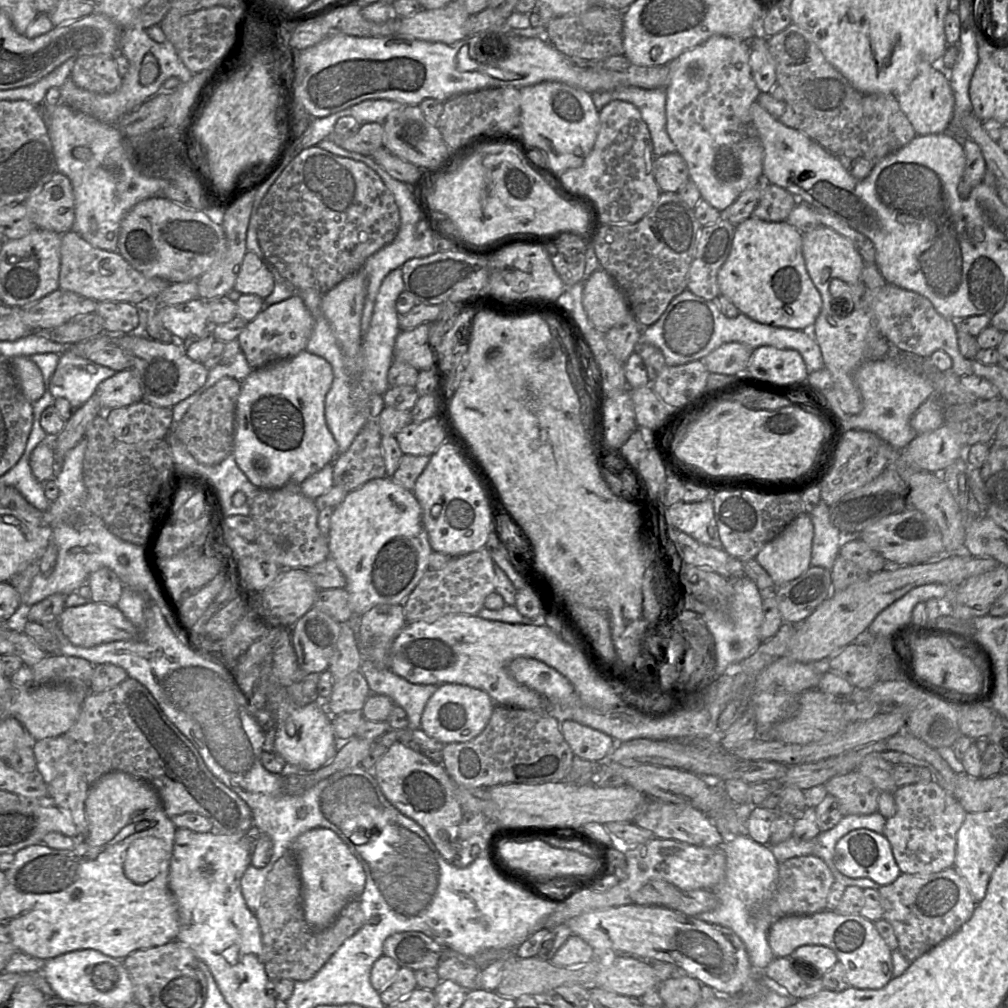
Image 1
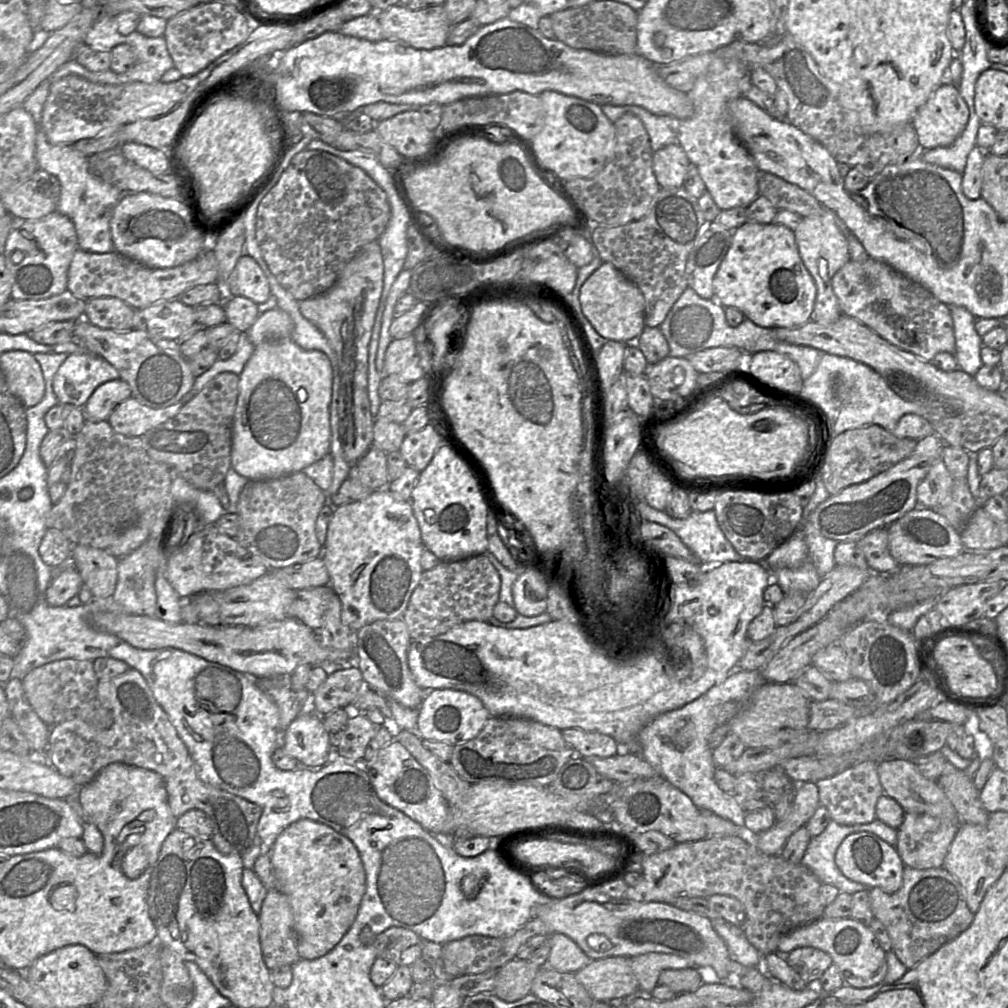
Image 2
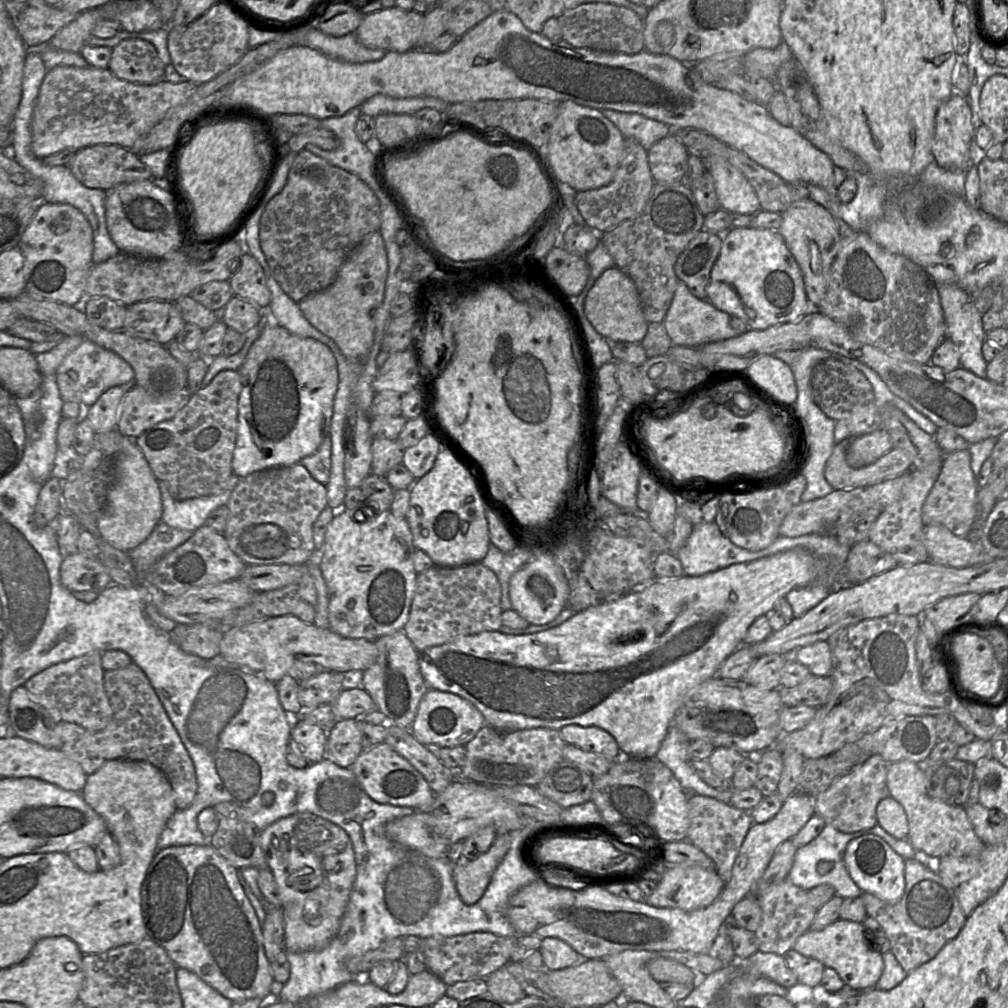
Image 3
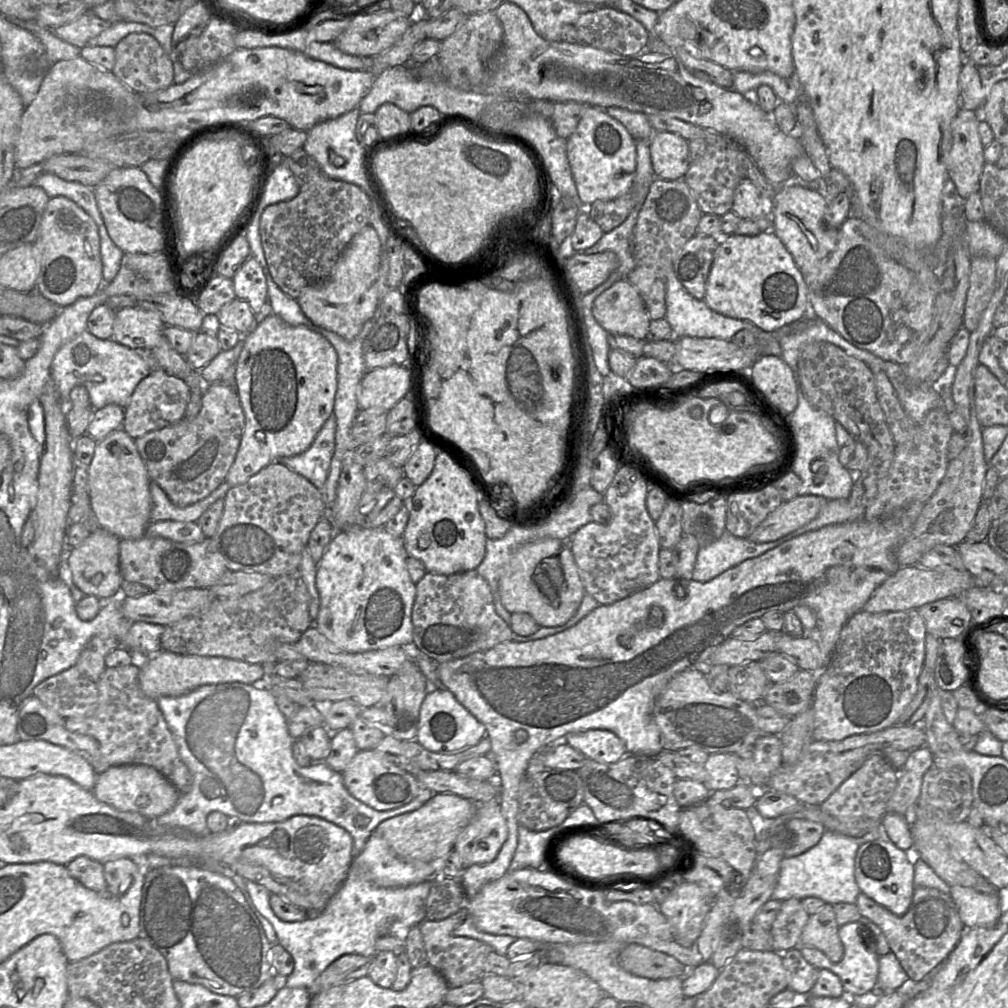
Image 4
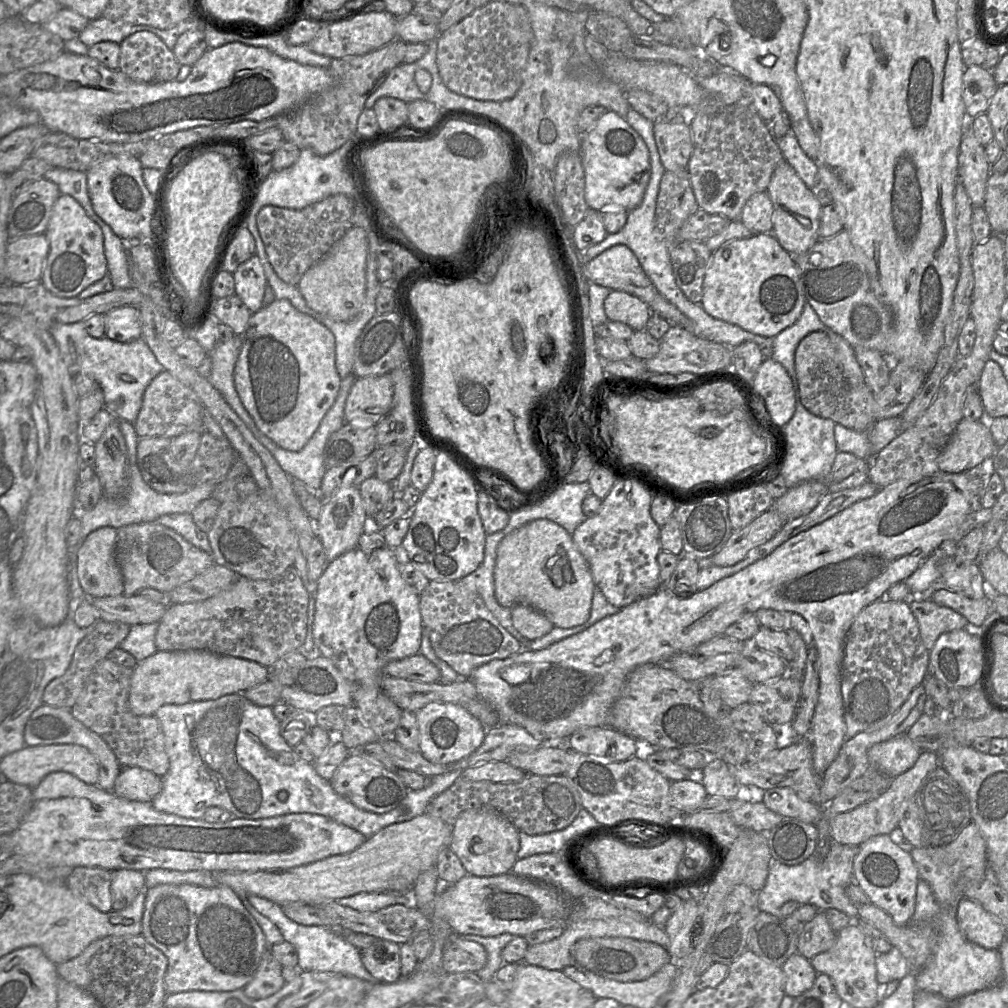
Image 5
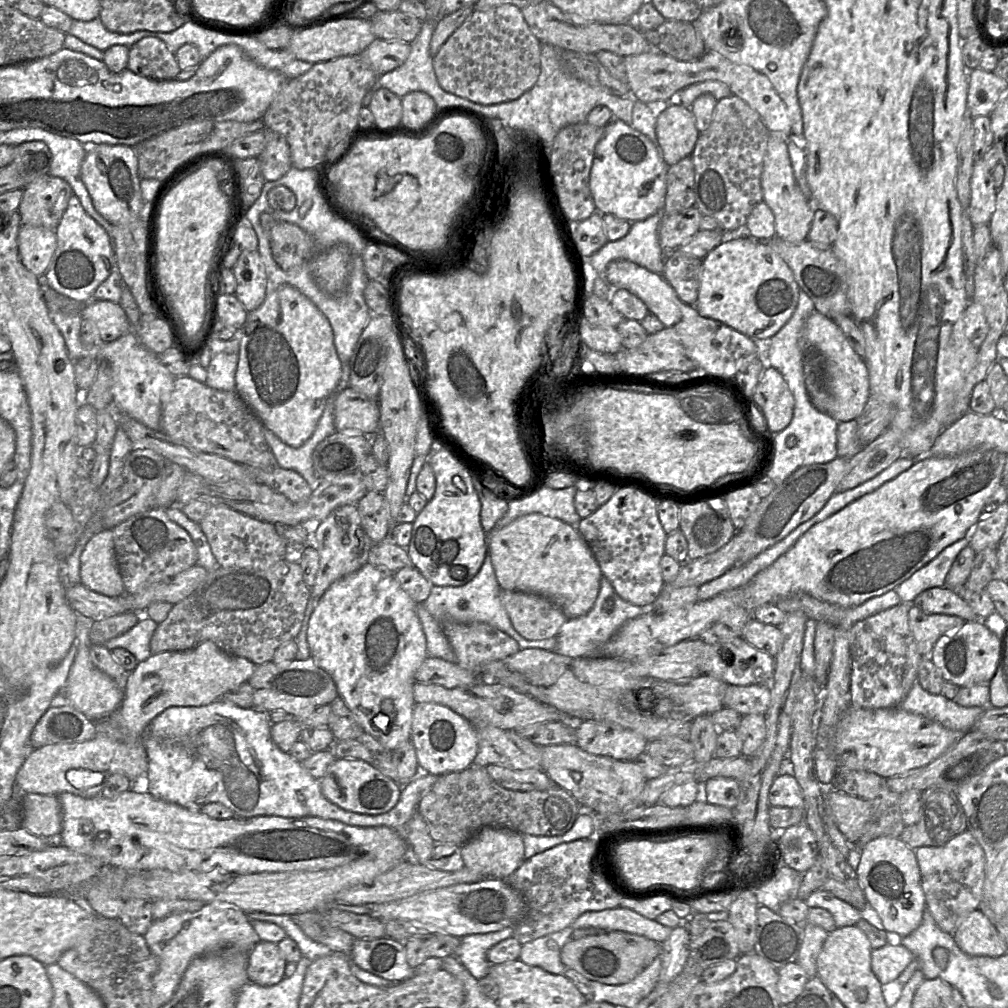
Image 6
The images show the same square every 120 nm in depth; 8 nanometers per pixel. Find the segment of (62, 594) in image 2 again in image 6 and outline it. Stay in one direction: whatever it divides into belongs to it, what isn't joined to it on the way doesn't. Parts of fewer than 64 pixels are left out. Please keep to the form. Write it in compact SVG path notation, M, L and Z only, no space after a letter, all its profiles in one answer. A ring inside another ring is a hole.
M103 530L85 545L80 556L81 583L108 597L124 594L124 585L114 552L113 530Z

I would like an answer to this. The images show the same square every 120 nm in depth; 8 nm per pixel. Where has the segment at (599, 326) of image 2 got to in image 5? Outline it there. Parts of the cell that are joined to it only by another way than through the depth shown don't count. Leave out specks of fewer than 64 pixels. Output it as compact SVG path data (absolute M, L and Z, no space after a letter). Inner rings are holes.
M620 290L612 291L606 297L604 311L608 320L627 324L634 331L645 330L651 315L651 310L646 303Z

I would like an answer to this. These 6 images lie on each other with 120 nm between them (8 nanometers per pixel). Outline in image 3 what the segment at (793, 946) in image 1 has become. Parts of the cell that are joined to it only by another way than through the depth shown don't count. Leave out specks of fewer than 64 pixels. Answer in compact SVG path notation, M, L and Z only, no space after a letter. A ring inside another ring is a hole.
M838 919L822 930L809 929L793 946L793 950L800 954L820 961L825 967L833 968L845 984L858 991L874 988L883 973L883 956L877 948L876 940L866 932L862 923L843 919Z

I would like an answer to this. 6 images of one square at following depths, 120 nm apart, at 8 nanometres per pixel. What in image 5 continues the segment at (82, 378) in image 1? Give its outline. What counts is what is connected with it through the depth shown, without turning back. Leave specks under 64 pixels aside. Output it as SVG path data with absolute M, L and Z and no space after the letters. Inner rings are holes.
M83 321L62 324L57 323L49 329L70 375L86 373L92 376L104 393L105 408L119 420L134 423L140 412L144 392L150 382L164 369L154 353L141 337L137 340L120 343L107 337L91 337Z

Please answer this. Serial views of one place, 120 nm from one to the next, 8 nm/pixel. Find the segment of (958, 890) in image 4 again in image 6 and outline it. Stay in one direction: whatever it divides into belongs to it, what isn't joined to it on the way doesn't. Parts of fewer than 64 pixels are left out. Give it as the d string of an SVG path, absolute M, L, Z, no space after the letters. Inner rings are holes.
M979 908L961 919L953 936L959 948L970 956L999 957L1007 952L1004 937Z

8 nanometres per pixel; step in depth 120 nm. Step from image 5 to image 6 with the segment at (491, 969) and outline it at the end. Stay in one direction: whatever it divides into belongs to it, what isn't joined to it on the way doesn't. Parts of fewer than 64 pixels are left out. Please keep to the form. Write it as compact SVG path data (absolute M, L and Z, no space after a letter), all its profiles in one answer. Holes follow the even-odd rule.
M507 927L496 932L466 935L461 938L460 946L454 956L476 980L480 980L489 974L487 951L502 940L513 937L513 934L514 927Z

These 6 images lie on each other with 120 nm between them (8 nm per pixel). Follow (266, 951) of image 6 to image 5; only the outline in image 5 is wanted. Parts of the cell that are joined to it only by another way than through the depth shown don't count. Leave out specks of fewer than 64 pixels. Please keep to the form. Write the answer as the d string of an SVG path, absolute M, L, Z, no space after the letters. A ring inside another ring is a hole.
M269 952L264 956L254 979L243 991L248 998L258 1000L278 992L286 983L282 976L283 966Z

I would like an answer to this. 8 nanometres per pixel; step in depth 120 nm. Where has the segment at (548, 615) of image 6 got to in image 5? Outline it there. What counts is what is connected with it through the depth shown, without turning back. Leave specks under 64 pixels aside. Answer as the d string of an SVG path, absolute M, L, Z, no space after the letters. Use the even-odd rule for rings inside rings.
M526 604L513 606L511 617L514 628L527 640L540 638L554 628L543 613Z

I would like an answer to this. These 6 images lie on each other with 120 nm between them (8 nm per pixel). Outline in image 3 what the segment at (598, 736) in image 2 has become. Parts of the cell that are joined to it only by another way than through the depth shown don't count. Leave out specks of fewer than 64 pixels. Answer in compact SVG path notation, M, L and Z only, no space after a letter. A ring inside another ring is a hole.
M567 725L559 731L567 744L600 754L610 760L619 758L620 748L617 741L609 732L601 728Z

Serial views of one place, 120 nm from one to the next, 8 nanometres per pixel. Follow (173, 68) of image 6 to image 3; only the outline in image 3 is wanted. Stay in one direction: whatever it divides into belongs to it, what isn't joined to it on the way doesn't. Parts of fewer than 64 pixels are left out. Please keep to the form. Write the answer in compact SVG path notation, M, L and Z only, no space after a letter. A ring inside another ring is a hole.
M126 39L113 47L108 69L117 78L136 84L164 81L165 65L155 46L142 39Z

